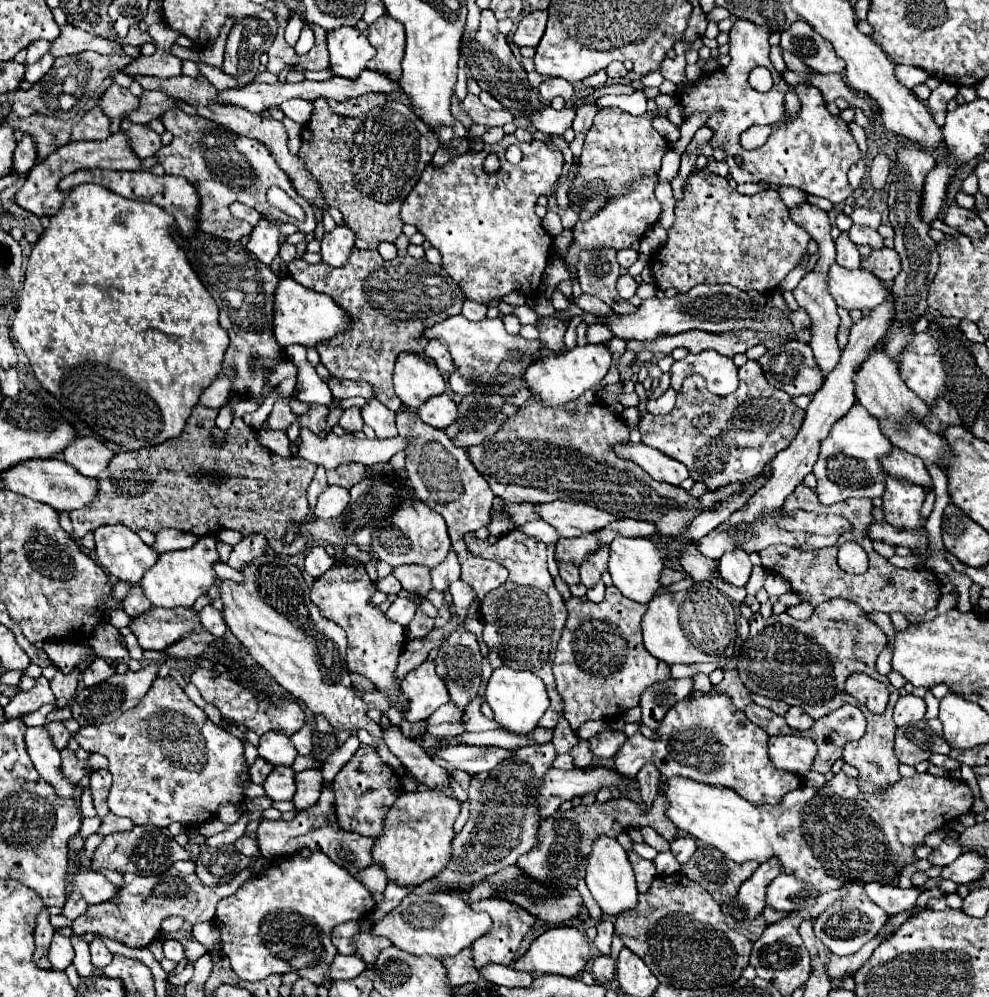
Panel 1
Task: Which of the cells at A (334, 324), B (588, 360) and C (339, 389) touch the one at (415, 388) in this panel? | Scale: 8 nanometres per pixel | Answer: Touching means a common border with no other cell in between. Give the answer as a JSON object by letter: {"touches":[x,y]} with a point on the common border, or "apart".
{"A":"apart","B":"apart","C":"apart"}

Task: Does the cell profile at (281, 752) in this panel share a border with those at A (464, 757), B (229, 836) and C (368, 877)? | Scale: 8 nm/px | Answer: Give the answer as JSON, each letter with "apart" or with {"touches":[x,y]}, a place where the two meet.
{"A":"apart","B":"apart","C":"apart"}

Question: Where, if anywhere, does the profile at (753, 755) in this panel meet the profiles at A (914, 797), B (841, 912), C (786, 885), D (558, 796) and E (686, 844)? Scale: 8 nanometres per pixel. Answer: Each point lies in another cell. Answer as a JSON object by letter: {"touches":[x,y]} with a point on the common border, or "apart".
{"A":{"touches":[733,790]},"B":"apart","C":"apart","D":{"touches":[620,774]},"E":"apart"}

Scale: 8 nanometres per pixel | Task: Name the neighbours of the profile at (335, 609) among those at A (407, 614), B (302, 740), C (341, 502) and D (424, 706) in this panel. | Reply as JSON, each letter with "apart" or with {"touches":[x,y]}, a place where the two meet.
{"A":{"touches":[394,621]},"B":"apart","C":"apart","D":{"touches":[404,696]}}

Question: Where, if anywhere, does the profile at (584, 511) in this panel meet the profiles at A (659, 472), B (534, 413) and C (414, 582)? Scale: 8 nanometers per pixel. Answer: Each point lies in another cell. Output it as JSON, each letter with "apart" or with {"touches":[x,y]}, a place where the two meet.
{"A":"apart","B":{"touches":[581,503]},"C":"apart"}

